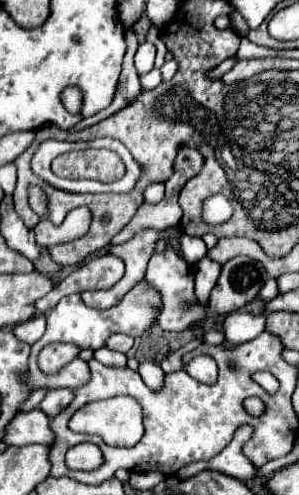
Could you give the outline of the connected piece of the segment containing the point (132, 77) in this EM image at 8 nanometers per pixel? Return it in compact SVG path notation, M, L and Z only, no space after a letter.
M128 29L125 32L125 40L127 40L127 50L125 50L125 56L123 56L123 68L121 68L121 76L119 76L119 86L117 86L117 92L115 92L115 100L111 102L109 108L97 112L95 116L91 118L85 118L81 120L75 130L81 130L81 128L87 128L87 126L93 126L113 114L117 114L121 108L129 106L131 102L137 100L137 96L141 94L141 86L139 86L139 74L135 70L134 56L139 46L137 38L133 30Z

